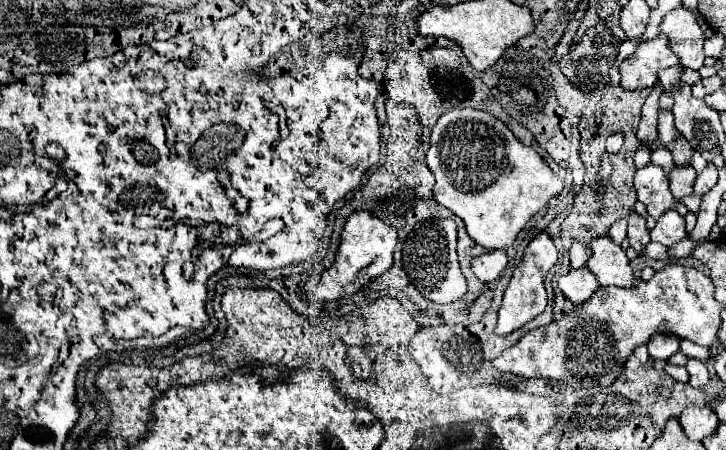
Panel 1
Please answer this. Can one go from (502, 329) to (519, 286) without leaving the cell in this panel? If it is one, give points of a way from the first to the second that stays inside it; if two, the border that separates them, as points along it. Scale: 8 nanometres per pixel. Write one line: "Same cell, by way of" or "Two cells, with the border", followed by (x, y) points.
Same cell, by way of (515, 308)

